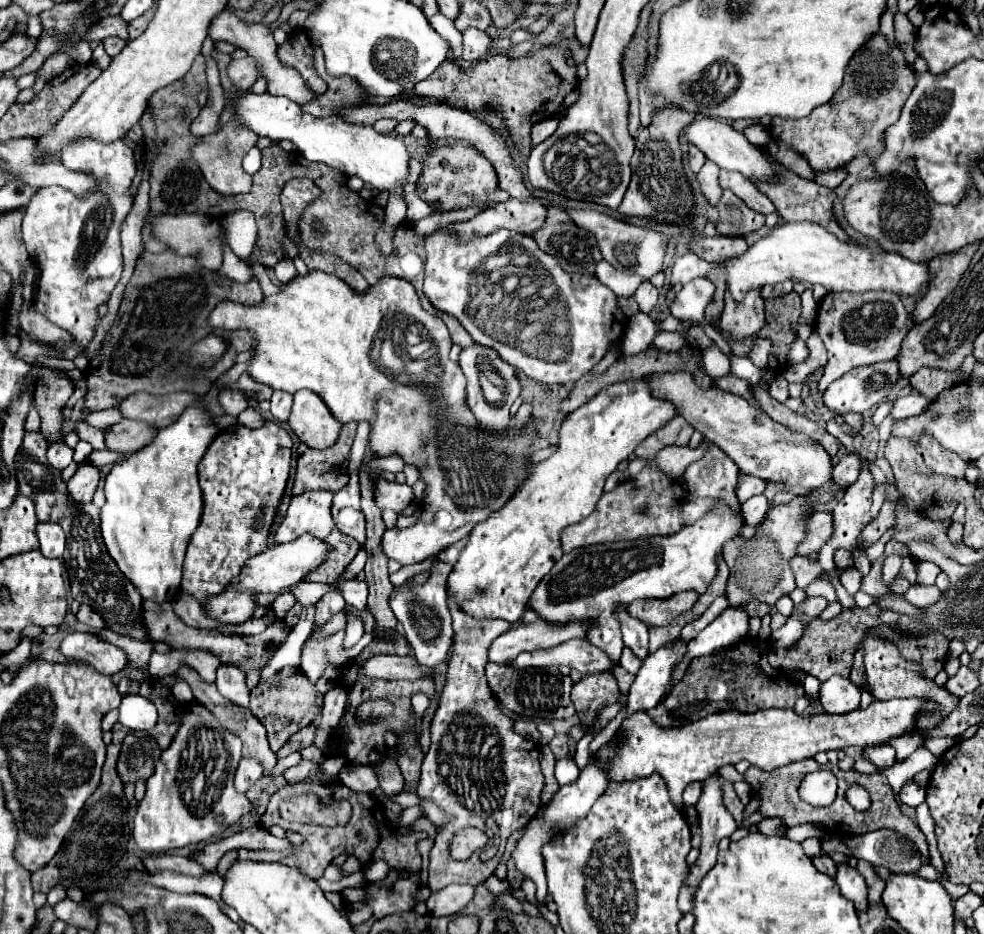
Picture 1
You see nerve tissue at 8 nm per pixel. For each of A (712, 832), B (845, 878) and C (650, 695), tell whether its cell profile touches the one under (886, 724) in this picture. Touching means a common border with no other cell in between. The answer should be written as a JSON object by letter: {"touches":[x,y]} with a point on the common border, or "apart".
{"A":{"touches":[708,777]},"B":"apart","C":{"touches":[635,712]}}

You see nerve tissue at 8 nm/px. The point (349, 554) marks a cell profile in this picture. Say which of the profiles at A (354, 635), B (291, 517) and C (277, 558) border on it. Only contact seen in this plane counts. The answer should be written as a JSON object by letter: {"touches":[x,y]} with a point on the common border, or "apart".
{"A":"apart","B":{"touches":[329,534]},"C":{"touches":[322,561]}}

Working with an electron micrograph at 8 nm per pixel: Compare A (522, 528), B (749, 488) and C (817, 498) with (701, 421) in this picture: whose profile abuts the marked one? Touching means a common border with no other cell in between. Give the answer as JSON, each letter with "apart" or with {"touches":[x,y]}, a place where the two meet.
{"A":{"touches":[661,398]},"B":{"touches":[753,475]},"C":{"touches":[817,489]}}

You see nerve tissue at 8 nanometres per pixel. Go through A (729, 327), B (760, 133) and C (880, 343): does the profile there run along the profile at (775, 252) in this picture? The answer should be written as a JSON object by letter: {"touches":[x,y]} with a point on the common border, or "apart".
{"A":{"touches":[744,297]},"B":"apart","C":{"touches":[865,292]}}

